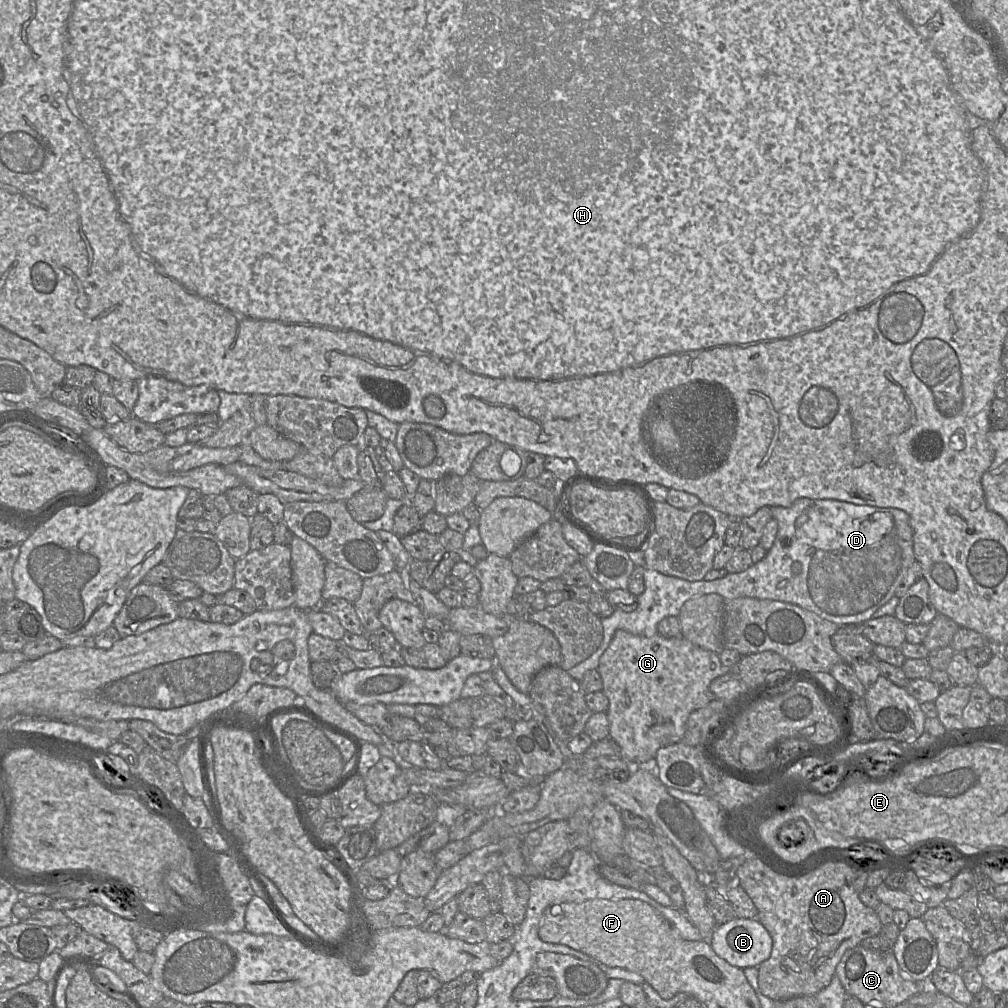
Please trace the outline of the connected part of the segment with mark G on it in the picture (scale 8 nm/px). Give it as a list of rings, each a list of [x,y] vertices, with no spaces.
[[[617,630],[600,657],[598,671],[603,682],[602,691],[609,701],[609,737],[620,747],[622,757],[632,766],[650,765],[658,749],[681,742],[689,715],[716,699],[710,683],[729,670],[721,663],[718,653],[695,645],[683,636],[666,638],[659,633],[639,636]]]

